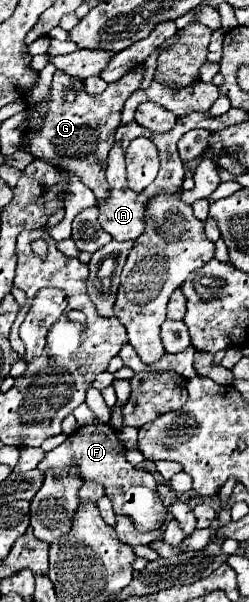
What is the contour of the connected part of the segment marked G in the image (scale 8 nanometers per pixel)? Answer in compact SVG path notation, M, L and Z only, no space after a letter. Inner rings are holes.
M139 65L135 73L123 75L119 81L109 83L107 89L99 95L89 95L85 91L85 85L81 79L71 77L63 71L55 71L53 83L49 89L49 101L47 101L47 113L41 117L37 105L29 105L27 111L31 113L31 123L25 135L29 137L27 145L35 159L45 159L47 163L55 165L57 169L75 173L97 197L97 201L107 197L107 181L105 181L105 167L107 167L107 153L115 141L115 131L121 125L121 109L127 97L139 89L143 81L145 67ZM73 89L77 93L73 103L65 101L65 91Z

